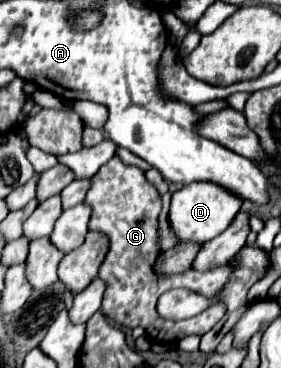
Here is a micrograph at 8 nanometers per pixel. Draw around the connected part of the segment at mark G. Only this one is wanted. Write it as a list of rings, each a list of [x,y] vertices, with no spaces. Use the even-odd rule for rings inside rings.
[[[114,156],[92,176],[92,188],[88,190],[84,202],[92,206],[90,230],[104,232],[110,238],[110,250],[98,274],[106,282],[102,310],[108,318],[126,328],[144,328],[146,338],[152,344],[178,344],[184,336],[190,334],[204,336],[222,320],[222,316],[226,314],[226,306],[222,302],[214,302],[198,316],[178,322],[166,320],[156,312],[158,298],[172,288],[188,288],[206,298],[218,296],[230,274],[236,270],[236,262],[230,260],[206,272],[186,270],[182,274],[156,274],[154,264],[162,256],[158,244],[158,216],[162,210],[162,198],[158,190],[146,180],[140,168],[128,166],[118,156]]]

